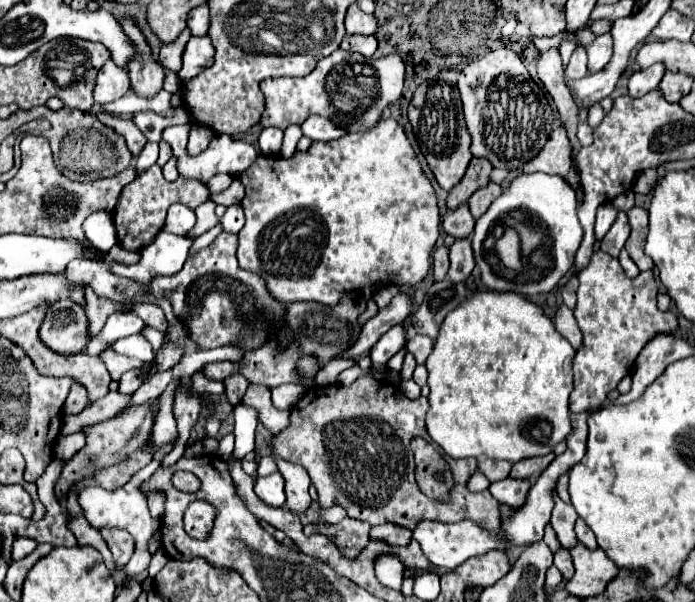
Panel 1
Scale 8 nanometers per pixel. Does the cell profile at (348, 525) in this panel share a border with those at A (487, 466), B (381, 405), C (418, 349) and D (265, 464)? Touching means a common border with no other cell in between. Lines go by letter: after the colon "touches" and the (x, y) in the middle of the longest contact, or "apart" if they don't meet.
A: apart
B: touches (361, 520)
C: apart
D: apart

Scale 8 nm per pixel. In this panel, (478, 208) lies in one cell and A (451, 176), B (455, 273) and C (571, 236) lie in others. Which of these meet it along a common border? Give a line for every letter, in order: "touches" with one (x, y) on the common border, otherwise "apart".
A: apart
B: apart
C: touches (490, 204)

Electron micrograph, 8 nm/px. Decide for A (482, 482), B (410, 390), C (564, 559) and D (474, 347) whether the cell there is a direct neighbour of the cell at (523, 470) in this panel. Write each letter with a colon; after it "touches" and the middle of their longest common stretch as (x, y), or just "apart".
A: apart
B: apart
C: apart
D: touches (532, 456)

